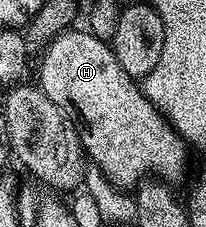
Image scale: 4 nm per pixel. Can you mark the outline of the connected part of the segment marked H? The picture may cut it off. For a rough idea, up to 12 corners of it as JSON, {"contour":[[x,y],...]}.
{"contour":[[71,27],[37,85],[116,187],[181,176],[188,146],[110,44]]}

